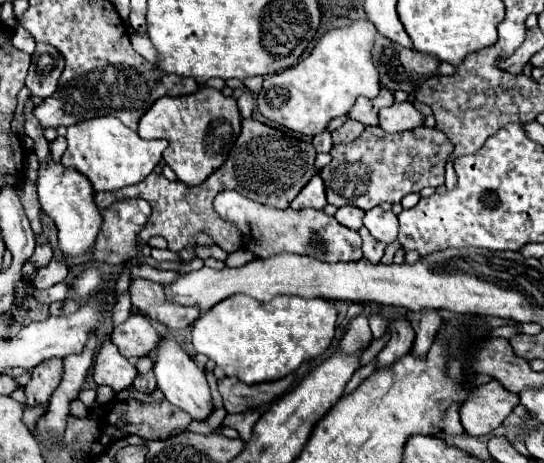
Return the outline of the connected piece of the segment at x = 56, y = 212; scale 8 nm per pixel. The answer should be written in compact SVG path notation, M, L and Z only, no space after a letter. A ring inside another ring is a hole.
M48 161L46 167L40 165L38 171L38 199L44 213L54 221L58 229L58 247L62 253L72 257L90 257L94 255L96 237L102 225L102 213L94 201L94 189L88 177L78 171L72 171L60 163Z

